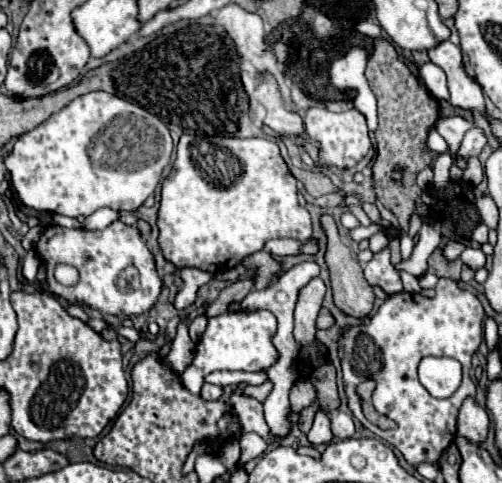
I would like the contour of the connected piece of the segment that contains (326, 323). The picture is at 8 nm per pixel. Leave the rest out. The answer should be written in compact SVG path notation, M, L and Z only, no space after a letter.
M320 308L320 312L318 312L318 318L316 318L316 328L318 330L328 330L330 326L334 326L334 316L330 314L330 310L328 308Z

